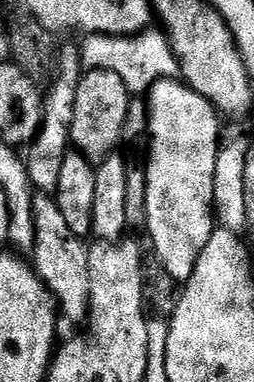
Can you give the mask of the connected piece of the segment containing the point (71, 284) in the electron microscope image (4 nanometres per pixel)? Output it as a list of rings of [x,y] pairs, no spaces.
[[[46,194],[34,197],[34,251],[32,267],[55,300],[63,317],[78,324],[90,314],[90,283],[88,282],[88,248],[83,237],[72,234],[58,209],[57,199]]]

